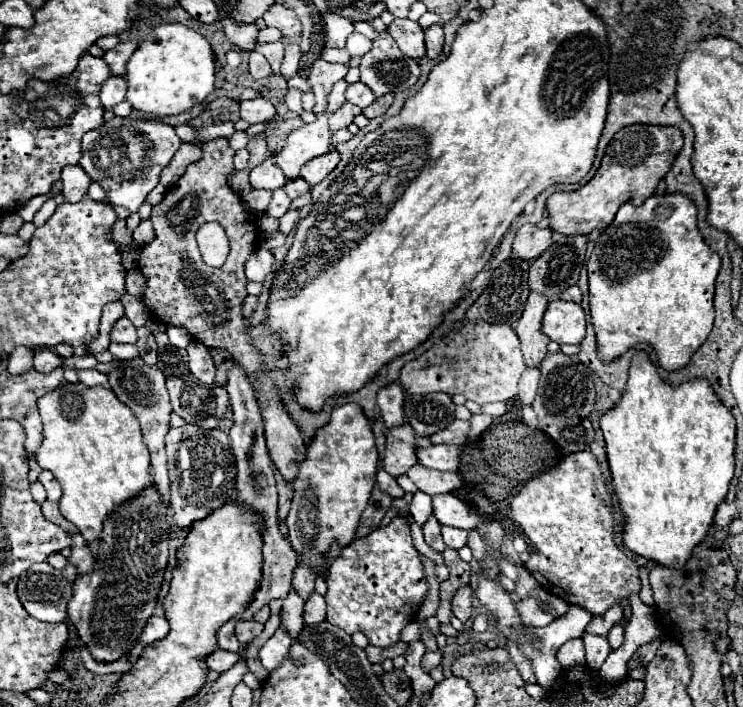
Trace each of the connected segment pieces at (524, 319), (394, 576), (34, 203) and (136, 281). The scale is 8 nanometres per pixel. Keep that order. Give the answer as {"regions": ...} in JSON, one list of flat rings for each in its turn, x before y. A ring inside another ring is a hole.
{"regions":[[[530,293,526,309,524,309,520,321,516,323,516,335,522,345,524,363,528,367,538,367,540,361,544,359,544,355,548,353,546,347,548,347,550,339,540,331,546,305,548,305,548,299,540,297,538,293]],[[396,517,388,527,380,527,348,545,348,549,332,561,326,585,328,623,350,635,362,631,370,639,370,645,388,647,400,641,400,631,414,617,416,605,428,591,424,565,412,545,408,523,402,517]],[[50,190,50,193,46,193,46,195,40,195,40,197,34,197,32,201,28,201,28,203,24,203,22,207,20,207,20,217,24,219,24,221,32,221,32,217,34,217,34,213,42,207,42,203,46,203,48,199,51,199,53,195,53,190]],[[130,269,128,271,128,277,126,277,126,291,130,295,142,297,144,295,144,289,146,289,146,279,142,277,140,269]]]}

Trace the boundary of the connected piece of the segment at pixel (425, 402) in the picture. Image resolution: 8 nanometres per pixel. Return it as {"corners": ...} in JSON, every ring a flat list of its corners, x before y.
{"corners":[[448,393,410,395,404,405,406,419,420,437,430,437,436,431,446,429,456,419,454,409,456,405]]}

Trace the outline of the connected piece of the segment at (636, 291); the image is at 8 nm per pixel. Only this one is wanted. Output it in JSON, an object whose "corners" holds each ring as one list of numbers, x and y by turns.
{"corners":[[652,195,650,199,646,199,640,207,634,207,630,201,624,203,614,221,610,223,608,229,604,229,604,233,600,235,600,239,596,241,594,245,594,251,588,259,588,281,590,281,590,311,592,311,592,325,594,325,594,331,596,331,596,343,598,343,598,357,604,361,604,363,612,363,616,357,622,357,628,349,634,349,634,347,644,347,644,345,650,345,654,351,656,351,656,357,658,357,658,363,660,367,664,367,666,371,676,371,676,369,684,369,692,355,698,351,698,347,706,341,708,333,712,331,712,325,714,325,714,281,716,281,716,275,720,271,720,257,716,251,712,251,702,235,698,233,698,227,696,227,696,207,694,203,684,197,684,195]]}

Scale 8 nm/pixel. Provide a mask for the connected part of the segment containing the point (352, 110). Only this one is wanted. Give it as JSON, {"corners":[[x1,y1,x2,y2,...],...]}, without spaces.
{"corners":[[342,105,336,113,332,113,330,115,330,119,328,119,328,127,330,127,330,131,338,131,338,129,346,129,350,123,352,123,352,119,356,117,356,115,360,115,360,107,356,107,356,105]]}

